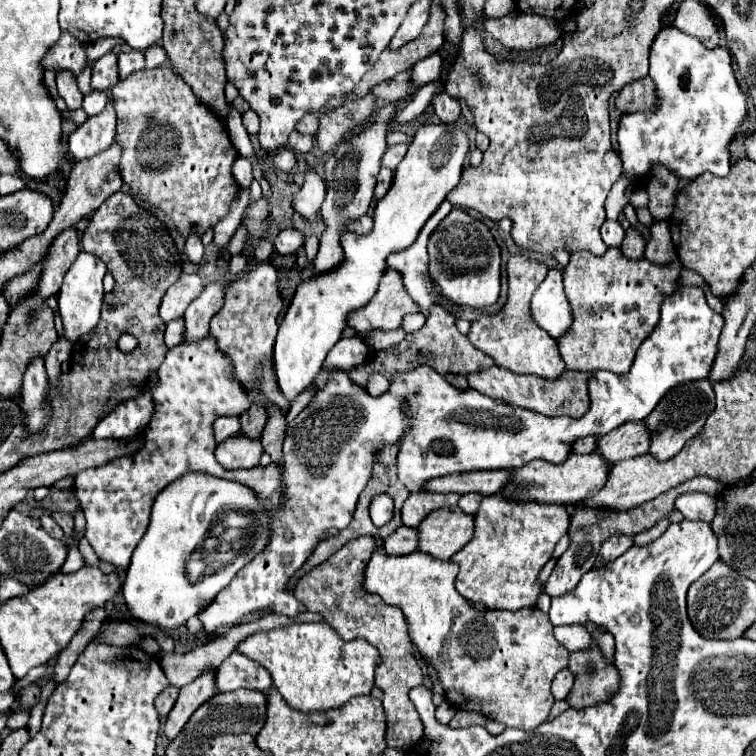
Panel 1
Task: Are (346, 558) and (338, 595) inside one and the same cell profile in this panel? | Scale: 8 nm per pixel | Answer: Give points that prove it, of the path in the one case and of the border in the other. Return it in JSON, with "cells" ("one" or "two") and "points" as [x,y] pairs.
{"cells":"one","points":[[344,568],[343,588]]}

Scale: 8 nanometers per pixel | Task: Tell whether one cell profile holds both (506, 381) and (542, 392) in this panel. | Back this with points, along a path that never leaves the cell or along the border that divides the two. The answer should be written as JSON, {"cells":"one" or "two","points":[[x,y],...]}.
{"cells":"one","points":[[521,399],[537,398]]}

